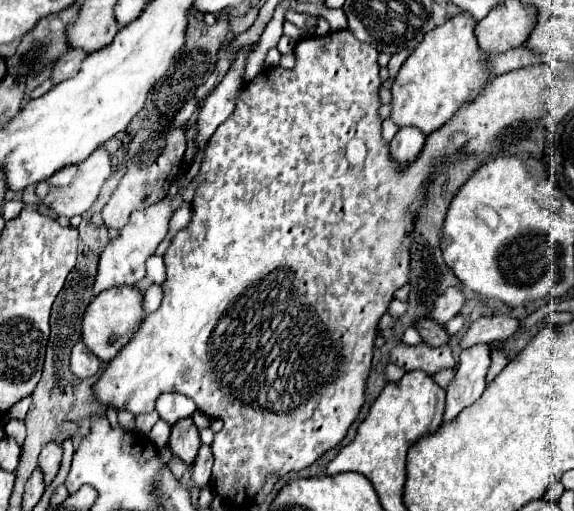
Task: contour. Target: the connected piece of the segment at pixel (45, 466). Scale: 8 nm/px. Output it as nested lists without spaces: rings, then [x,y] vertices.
[[[48,442],[44,446],[44,450],[40,452],[40,458],[38,458],[38,468],[44,476],[46,486],[50,486],[52,480],[56,478],[56,474],[60,470],[60,462],[62,462],[62,446],[54,444],[54,442]]]

